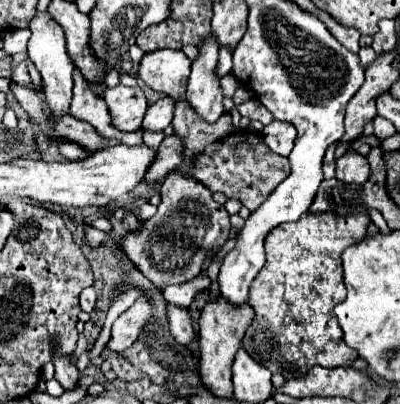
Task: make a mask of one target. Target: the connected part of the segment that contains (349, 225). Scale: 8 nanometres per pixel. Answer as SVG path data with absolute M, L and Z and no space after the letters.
M306 212L294 224L282 224L270 230L264 240L266 264L254 278L250 286L248 304L254 308L254 320L246 330L242 340L244 350L272 374L282 374L288 378L300 378L304 370L312 366L350 366L356 360L356 352L346 346L342 340L342 328L334 318L334 306L346 298L346 288L342 282L342 260L340 254L346 246L360 242L366 236L370 224L368 214L354 216L336 216L332 212Z

